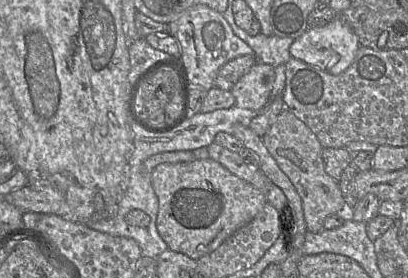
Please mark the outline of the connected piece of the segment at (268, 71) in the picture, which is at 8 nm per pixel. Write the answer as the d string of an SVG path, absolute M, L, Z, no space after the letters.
M256 62L234 85L235 105L260 112L272 98L274 67Z

